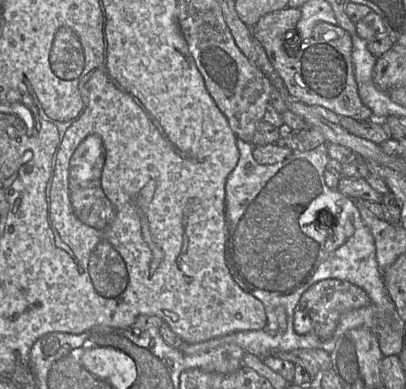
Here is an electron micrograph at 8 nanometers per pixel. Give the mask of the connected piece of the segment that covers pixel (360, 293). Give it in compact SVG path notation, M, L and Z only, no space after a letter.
M326 279L302 294L298 308L311 318L314 333L321 339L329 339L342 315L370 304L371 300L362 288L348 281Z

